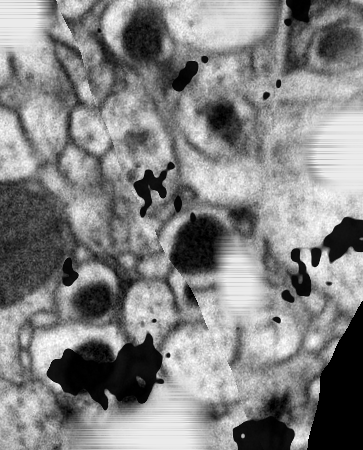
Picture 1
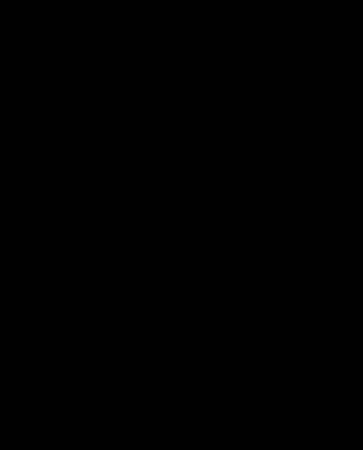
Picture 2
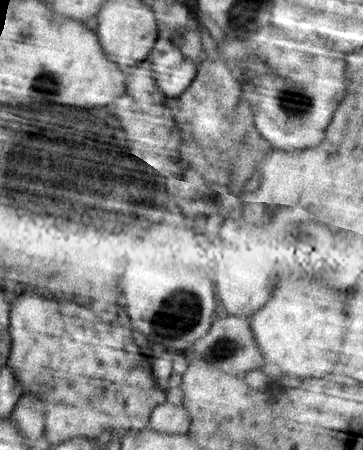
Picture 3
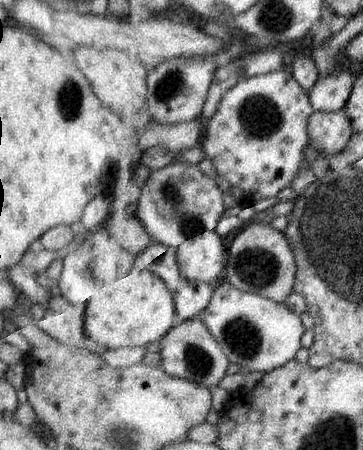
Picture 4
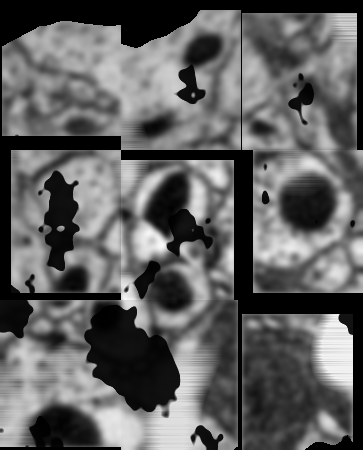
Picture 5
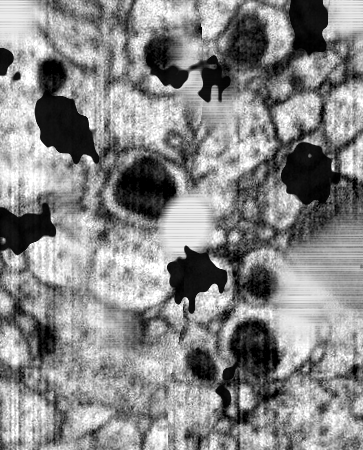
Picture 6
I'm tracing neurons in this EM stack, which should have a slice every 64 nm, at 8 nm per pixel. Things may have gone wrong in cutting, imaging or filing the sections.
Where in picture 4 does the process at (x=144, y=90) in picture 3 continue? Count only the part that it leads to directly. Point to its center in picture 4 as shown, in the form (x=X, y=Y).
(x=328, y=134)

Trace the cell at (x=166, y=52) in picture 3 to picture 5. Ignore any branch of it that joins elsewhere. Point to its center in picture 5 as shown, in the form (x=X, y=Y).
(x=362, y=252)

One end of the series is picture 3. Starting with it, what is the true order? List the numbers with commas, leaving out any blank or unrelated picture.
3, 6, 1, 4, 5

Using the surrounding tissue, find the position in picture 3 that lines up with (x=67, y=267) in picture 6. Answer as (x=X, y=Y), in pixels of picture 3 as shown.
(x=360, y=361)

